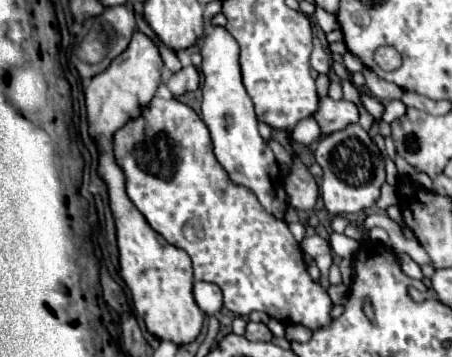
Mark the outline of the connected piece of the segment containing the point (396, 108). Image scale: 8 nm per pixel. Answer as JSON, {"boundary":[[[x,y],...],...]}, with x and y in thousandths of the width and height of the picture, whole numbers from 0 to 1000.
{"boundary":[[[874,280],[874,286],[856,286],[852,291],[852,314],[843,325],[847,342],[869,342],[878,331],[887,331],[896,319],[896,291],[887,280]]]}

